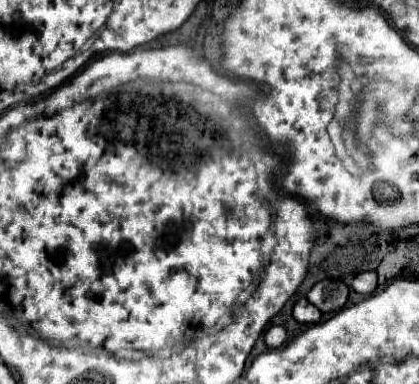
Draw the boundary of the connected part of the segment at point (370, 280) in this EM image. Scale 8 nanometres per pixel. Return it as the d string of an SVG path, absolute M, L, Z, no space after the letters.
M365 271L365 273L359 273L355 279L353 279L353 291L361 293L361 295L371 295L377 287L377 273L375 271Z

